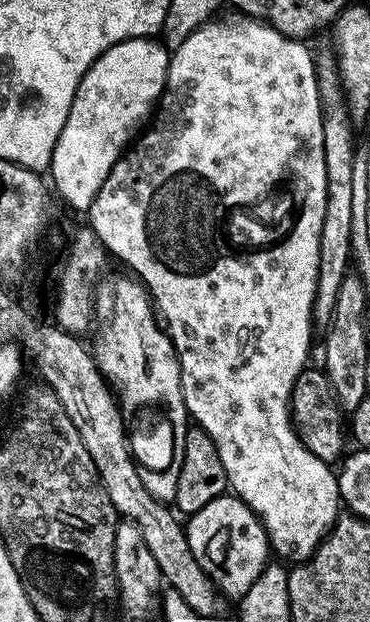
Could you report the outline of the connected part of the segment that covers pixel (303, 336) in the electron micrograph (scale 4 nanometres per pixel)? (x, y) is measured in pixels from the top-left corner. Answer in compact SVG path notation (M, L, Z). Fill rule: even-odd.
M225 16L222 20L218 18L210 18L205 24L201 24L191 34L189 38L178 49L171 52L169 57L169 69L167 70L167 78L165 79L165 91L161 93L161 99L157 101L155 119L152 121L153 129L142 131L136 137L135 143L122 155L120 160L115 162L115 166L111 170L111 174L107 174L107 182L103 182L103 186L99 190L99 194L95 198L95 202L89 208L87 213L88 223L91 225L94 234L99 238L99 242L103 242L106 253L110 257L113 256L117 260L122 260L126 264L128 271L132 273L136 279L140 280L149 290L149 295L155 305L156 311L159 313L160 319L163 321L164 327L167 329L170 336L173 337L173 344L177 348L177 357L181 362L181 385L183 386L183 396L186 402L186 410L189 412L192 423L208 433L209 437L215 442L217 447L217 456L221 459L221 464L225 468L226 474L229 476L229 488L232 495L238 496L248 508L250 508L259 519L261 525L265 527L265 533L269 535L269 546L274 553L277 552L282 556L282 561L293 560L292 562L304 562L313 555L313 552L328 536L333 528L333 523L337 521L338 516L342 515L343 505L341 495L339 494L339 486L337 485L337 472L328 464L324 464L319 458L315 458L315 454L311 454L311 450L307 450L307 446L303 446L303 442L297 437L296 430L293 429L293 417L289 411L289 399L293 393L295 386L295 378L299 378L299 374L307 367L305 360L309 356L309 343L313 340L313 328L315 329L315 321L313 318L313 303L316 296L316 280L319 278L319 254L320 254L320 234L323 231L323 216L324 207L327 205L327 168L324 165L324 134L322 120L323 105L321 103L320 91L317 89L317 66L315 63L314 53L309 53L308 43L302 42L300 39L292 36L284 36L279 30L275 30L263 20L255 20L252 18L237 18L241 20L232 20L231 17Z

